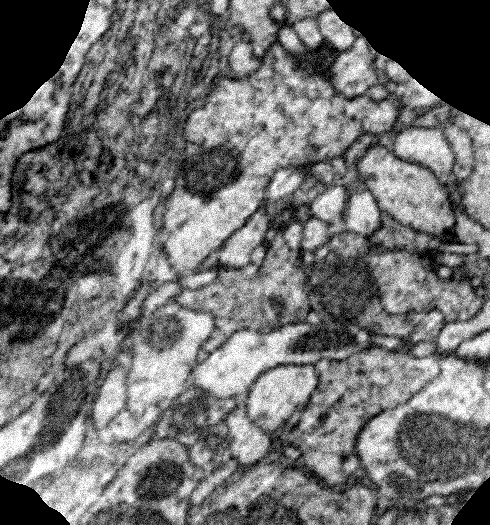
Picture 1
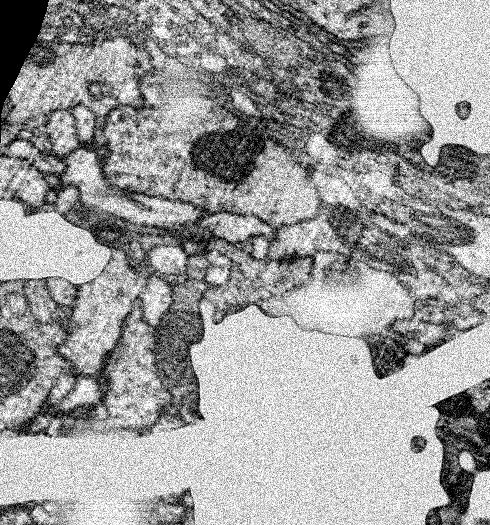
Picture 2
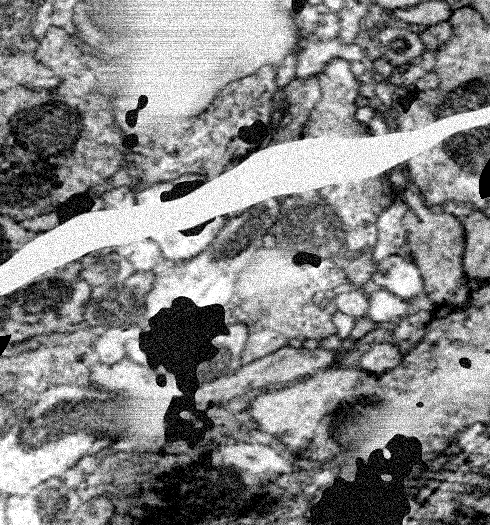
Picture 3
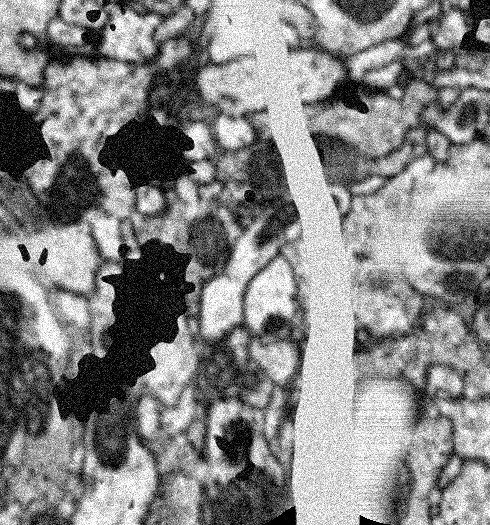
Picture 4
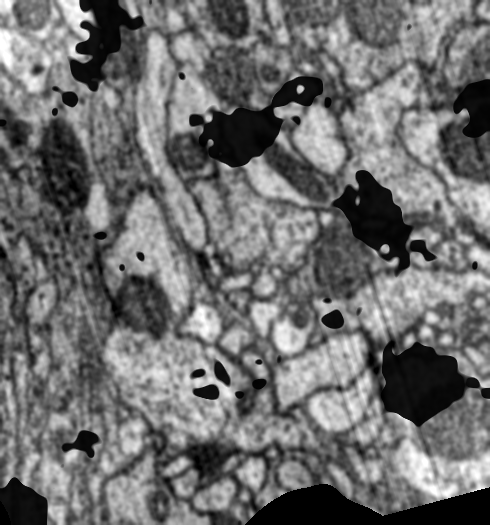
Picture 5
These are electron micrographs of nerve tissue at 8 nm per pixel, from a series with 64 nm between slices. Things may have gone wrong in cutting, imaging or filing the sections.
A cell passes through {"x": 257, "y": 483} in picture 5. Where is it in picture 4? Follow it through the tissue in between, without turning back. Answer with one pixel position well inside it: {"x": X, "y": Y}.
{"x": 127, "y": 37}

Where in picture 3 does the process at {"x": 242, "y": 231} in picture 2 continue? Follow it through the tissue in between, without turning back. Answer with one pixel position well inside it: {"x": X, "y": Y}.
{"x": 288, "y": 364}

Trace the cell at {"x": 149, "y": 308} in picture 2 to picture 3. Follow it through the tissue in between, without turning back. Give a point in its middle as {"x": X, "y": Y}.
{"x": 402, "y": 278}

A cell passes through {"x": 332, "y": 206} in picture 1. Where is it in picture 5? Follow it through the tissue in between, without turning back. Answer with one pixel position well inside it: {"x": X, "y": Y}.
{"x": 261, "y": 313}

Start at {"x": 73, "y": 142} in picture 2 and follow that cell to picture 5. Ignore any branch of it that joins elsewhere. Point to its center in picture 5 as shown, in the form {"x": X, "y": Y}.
{"x": 215, "y": 497}

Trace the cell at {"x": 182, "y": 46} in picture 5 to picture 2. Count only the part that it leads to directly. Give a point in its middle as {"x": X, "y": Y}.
{"x": 428, "y": 283}

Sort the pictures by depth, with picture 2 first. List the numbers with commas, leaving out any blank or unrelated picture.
2, 4, 1, 3, 5

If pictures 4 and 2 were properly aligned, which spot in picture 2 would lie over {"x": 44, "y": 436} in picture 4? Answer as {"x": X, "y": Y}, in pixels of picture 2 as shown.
{"x": 468, "y": 177}

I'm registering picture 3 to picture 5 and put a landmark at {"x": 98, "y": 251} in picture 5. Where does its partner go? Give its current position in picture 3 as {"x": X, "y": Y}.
{"x": 293, "y": 465}

